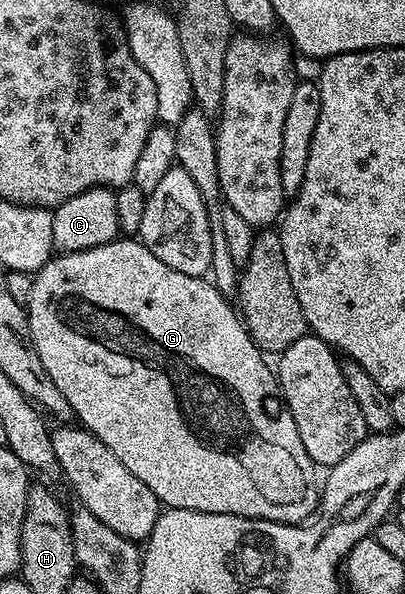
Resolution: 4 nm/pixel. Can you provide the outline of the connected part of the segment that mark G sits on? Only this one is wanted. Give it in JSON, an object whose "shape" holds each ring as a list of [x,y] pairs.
{"shape":[[[118,237],[113,242],[99,245],[95,249],[54,254],[53,258],[45,262],[41,270],[36,272],[31,297],[27,304],[27,314],[29,317],[29,336],[33,338],[33,348],[39,353],[39,361],[43,361],[43,369],[47,369],[47,377],[51,377],[51,381],[55,381],[55,389],[59,389],[59,393],[63,393],[63,397],[67,397],[67,405],[71,405],[76,422],[95,437],[99,437],[99,441],[103,441],[103,445],[107,445],[107,449],[111,449],[111,453],[115,453],[115,457],[119,457],[119,461],[123,461],[123,465],[127,465],[127,469],[131,469],[131,473],[135,473],[135,477],[139,477],[139,481],[143,481],[147,485],[147,489],[151,489],[151,493],[155,493],[158,503],[169,509],[202,511],[212,515],[242,515],[248,519],[266,519],[272,523],[301,525],[306,522],[305,514],[312,507],[314,510],[319,499],[318,468],[311,461],[311,457],[307,457],[307,449],[303,449],[303,441],[297,432],[293,415],[283,406],[282,400],[279,398],[279,384],[274,368],[270,364],[269,367],[265,364],[266,356],[253,344],[253,338],[249,336],[249,331],[241,322],[241,316],[235,310],[234,304],[230,300],[224,299],[220,289],[213,286],[208,278],[179,273],[175,269],[171,269],[171,265],[163,265],[163,261],[159,261],[159,257],[155,257],[155,253],[151,253],[151,249],[147,249],[145,244],[136,238]]]}

